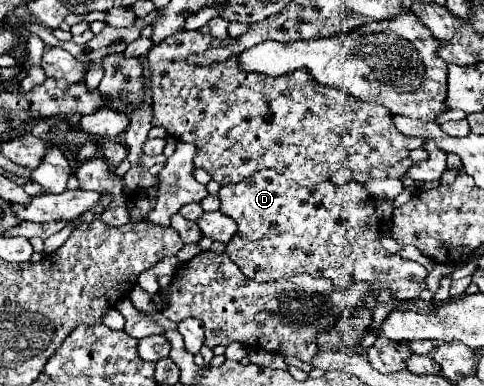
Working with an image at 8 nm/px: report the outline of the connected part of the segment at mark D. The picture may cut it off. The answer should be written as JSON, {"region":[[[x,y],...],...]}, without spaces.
{"region":[[[262,169],[252,173],[248,179],[236,185],[224,185],[218,193],[220,213],[232,217],[238,225],[236,235],[226,245],[228,257],[240,267],[240,271],[254,281],[272,281],[280,277],[292,277],[298,273],[308,273],[312,277],[334,279],[338,287],[348,287],[356,281],[370,281],[374,285],[390,283],[400,285],[398,291],[392,291],[400,299],[416,299],[426,289],[426,267],[416,261],[406,261],[398,255],[388,253],[382,243],[382,219],[376,213],[376,201],[358,181],[348,181],[346,185],[336,185],[324,181],[316,187],[302,187],[292,179],[276,173],[274,169]]]}

